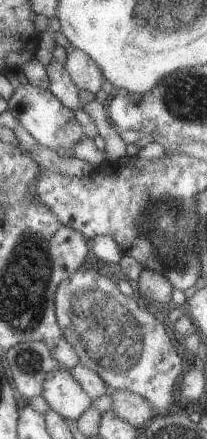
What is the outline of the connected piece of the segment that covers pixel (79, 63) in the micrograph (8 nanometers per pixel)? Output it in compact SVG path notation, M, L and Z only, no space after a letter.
M68 44L66 50L66 69L70 72L72 80L80 90L89 91L95 95L100 90L107 90L109 85L106 78L92 56L72 44Z

